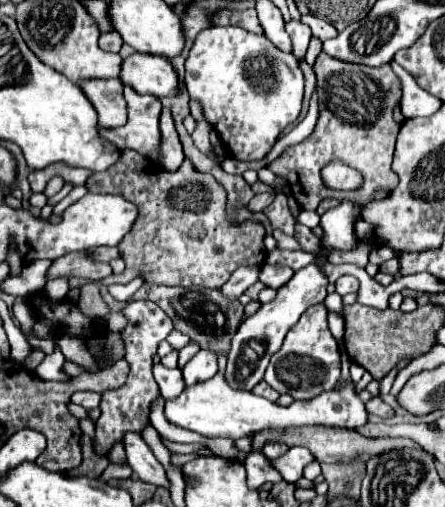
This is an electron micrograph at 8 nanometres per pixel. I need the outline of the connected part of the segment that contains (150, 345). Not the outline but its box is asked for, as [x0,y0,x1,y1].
[95,300,173,456]

